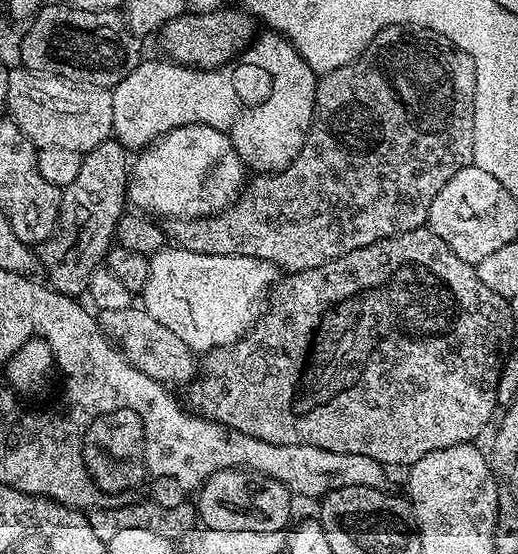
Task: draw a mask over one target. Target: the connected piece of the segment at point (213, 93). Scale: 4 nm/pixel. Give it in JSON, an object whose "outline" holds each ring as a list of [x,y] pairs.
{"outline":[[[276,33],[258,34],[253,42],[246,46],[234,58],[233,62],[223,67],[213,67],[204,71],[201,67],[184,67],[181,63],[161,59],[146,58],[127,77],[123,77],[112,88],[113,135],[118,143],[127,149],[144,149],[155,142],[158,135],[165,135],[171,129],[202,123],[211,129],[219,129],[232,139],[242,163],[253,173],[272,173],[287,169],[309,132],[315,109],[315,93],[318,76],[299,57],[295,48]]]}

